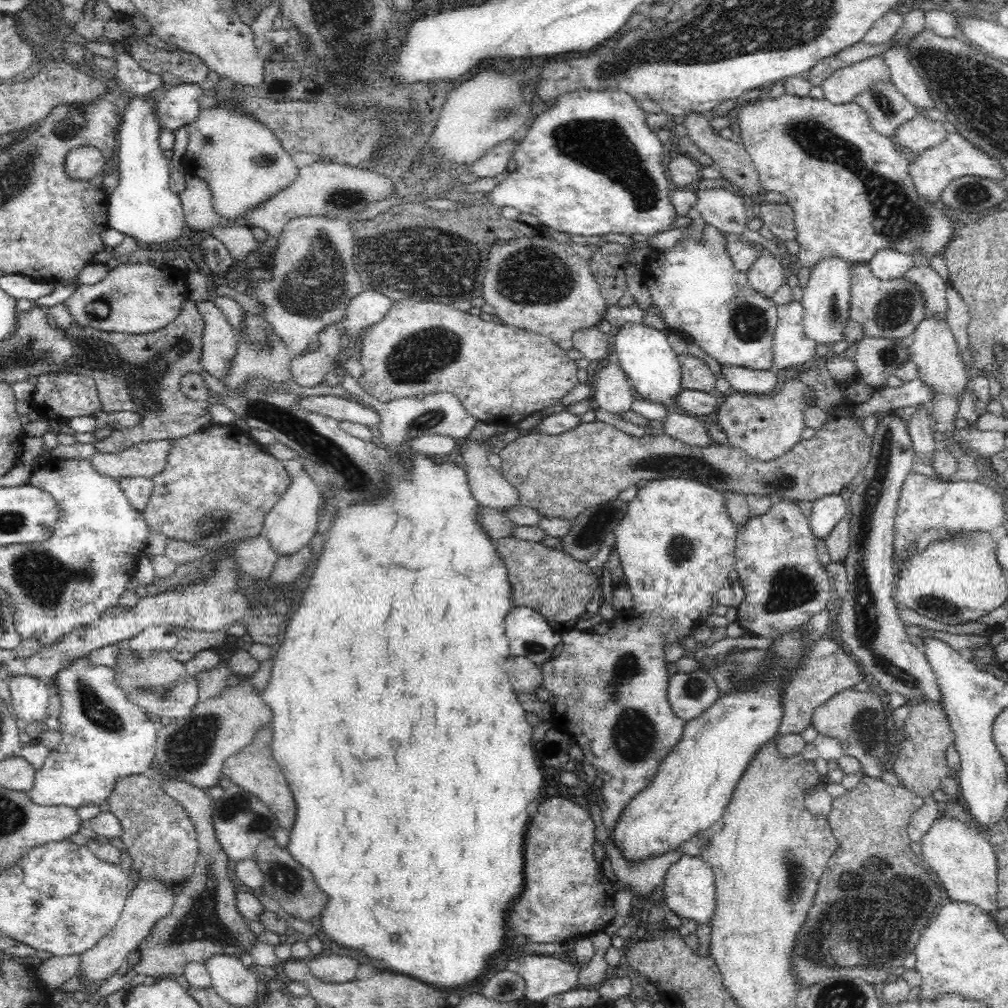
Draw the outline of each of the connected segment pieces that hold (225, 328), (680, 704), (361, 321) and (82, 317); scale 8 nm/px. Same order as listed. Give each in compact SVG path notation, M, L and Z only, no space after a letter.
M212 300L197 302L197 307L204 320L201 366L219 382L236 354L237 335Z
M703 668L694 669L687 674L672 673L668 684L666 696L668 696L670 708L674 715L680 717L684 722L694 720L719 699L717 684Z
M363 289L350 300L348 318L346 318L346 334L350 340L356 340L362 336L366 328L371 328L380 322L390 310L393 300L385 294L370 289Z
M139 263L120 264L109 270L101 281L93 285L83 285L69 296L65 302L79 326L97 328L106 332L118 332L124 334L146 334L157 331L170 324L181 312L181 306L187 300L186 275L188 270L177 269L168 266L147 266Z

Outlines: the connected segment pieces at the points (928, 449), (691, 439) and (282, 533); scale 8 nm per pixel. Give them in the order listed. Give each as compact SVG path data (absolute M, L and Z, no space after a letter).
M920 405L920 408L916 408L916 412L912 414L909 421L909 438L917 461L925 460L928 463L930 456L933 456L937 449L932 426L930 411Z
M663 413L661 421L664 423L665 434L678 441L694 447L712 444L707 428L696 417Z
M292 455L292 459L286 460L285 469L291 478L291 484L286 488L282 498L265 514L263 522L263 534L270 541L272 550L282 556L294 554L307 546L317 531L321 492L298 459Z

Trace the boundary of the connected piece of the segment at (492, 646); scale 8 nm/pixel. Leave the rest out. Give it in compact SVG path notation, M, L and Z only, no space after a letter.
M410 454L406 468L408 468L408 478L400 478L400 480L390 482L390 492L384 498L380 498L380 500L362 500L362 503L356 503L356 506L350 506L350 508L340 510L336 514L336 520L334 520L334 524L332 524L332 528L328 532L328 540L324 544L322 556L318 558L314 576L310 580L310 586L308 586L308 590L306 590L300 606L294 610L292 618L288 620L284 640L278 652L276 652L276 657L273 658L274 664L270 681L261 695L267 707L273 712L270 724L273 731L271 751L274 760L282 769L291 790L294 804L296 805L296 816L294 816L294 824L290 828L289 840L286 847L290 855L294 857L294 860L297 860L310 871L310 875L312 875L315 884L318 885L318 889L324 892L327 897L326 908L319 917L320 930L316 931L317 935L324 935L324 940L325 938L330 939L331 943L336 943L341 949L358 952L358 954L365 956L367 959L381 963L383 965L381 968L383 972L400 973L426 985L436 987L436 989L462 988L462 986L468 986L468 984L476 982L484 974L488 962L492 960L490 956L494 956L502 948L502 944L505 944L506 938L504 938L504 932L506 932L506 928L509 928L509 926L506 926L504 922L508 922L507 917L510 914L510 909L514 908L514 902L518 900L519 896L522 896L524 888L524 884L522 884L522 880L524 880L523 844L529 824L526 806L539 795L540 786L542 786L542 774L540 774L540 768L538 768L538 764L534 759L532 742L530 741L534 727L526 721L526 711L520 705L520 701L518 701L518 694L514 692L509 678L502 671L502 664L504 664L506 656L509 656L508 639L506 639L504 632L504 616L508 614L511 607L514 607L512 606L512 601L510 601L512 593L510 593L508 573L506 573L506 567L504 567L502 559L498 557L498 552L495 550L495 542L491 541L491 538L476 523L476 508L479 508L479 504L476 503L472 493L470 493L466 469L458 466L458 464L454 464L454 462L434 464L424 454Z

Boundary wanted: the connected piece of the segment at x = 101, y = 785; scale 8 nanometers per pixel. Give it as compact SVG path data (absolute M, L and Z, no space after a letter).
M89 654L86 656L80 656L80 658L76 658L76 660L70 660L68 666L64 666L64 668L60 668L54 676L51 677L53 680L52 686L57 688L57 694L60 699L60 712L59 712L59 731L62 734L61 745L53 748L50 751L47 759L41 770L35 773L34 776L34 784L32 784L32 788L28 790L28 796L30 796L30 801L32 803L36 803L38 805L50 805L50 806L60 806L64 805L73 809L83 807L86 804L97 804L101 805L103 802L106 802L106 798L112 792L112 788L114 787L114 782L118 778L122 778L122 776L134 775L134 774L143 774L146 770L149 769L150 762L152 762L155 757L155 748L157 745L157 731L159 726L148 719L146 715L146 711L140 708L137 704L130 702L127 699L124 691L122 691L122 687L118 684L118 679L115 678L115 671L112 668L108 668L103 664L94 664L90 662Z

